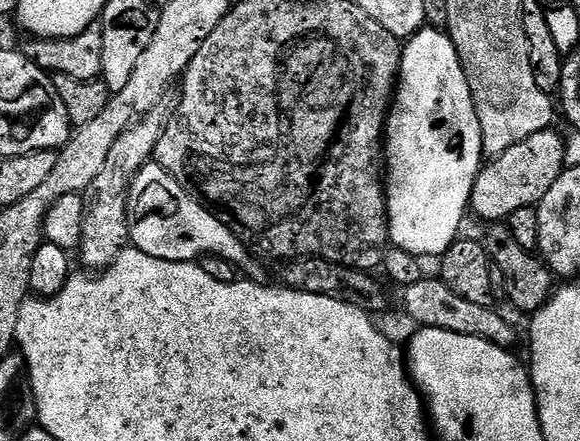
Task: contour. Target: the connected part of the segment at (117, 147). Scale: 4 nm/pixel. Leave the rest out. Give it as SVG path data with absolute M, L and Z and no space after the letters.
M160 109L153 110L145 115L140 122L136 122L130 130L123 132L119 140L115 140L111 153L107 155L107 164L103 164L99 176L95 176L95 184L91 184L85 189L83 195L85 199L85 215L83 216L83 228L81 229L81 245L79 255L81 254L82 267L88 268L93 272L106 270L123 251L130 245L129 241L129 190L133 187L137 173L145 166L150 165L155 148L165 131L166 115L161 115Z

